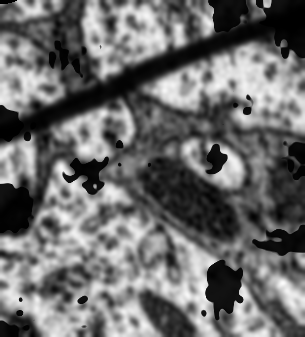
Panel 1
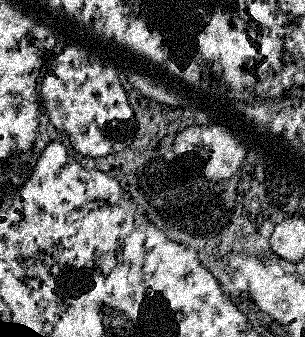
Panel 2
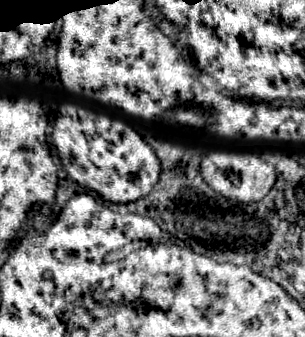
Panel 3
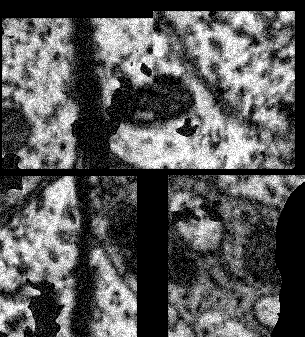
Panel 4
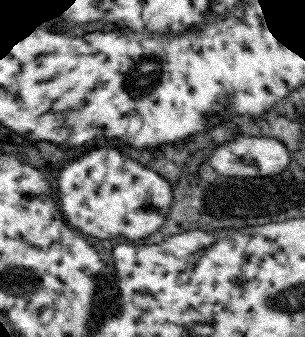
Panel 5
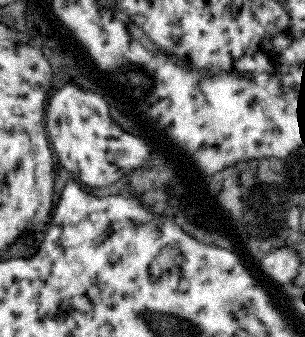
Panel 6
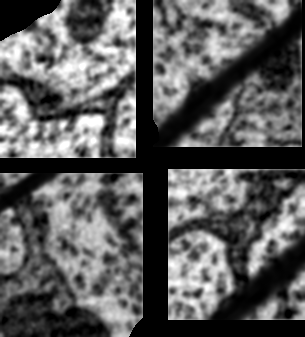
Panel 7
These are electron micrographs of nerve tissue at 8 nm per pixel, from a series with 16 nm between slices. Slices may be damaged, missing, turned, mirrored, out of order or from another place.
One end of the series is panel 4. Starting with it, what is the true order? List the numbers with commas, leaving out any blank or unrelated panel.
4, 7, 6, 1, 5, 2, 3

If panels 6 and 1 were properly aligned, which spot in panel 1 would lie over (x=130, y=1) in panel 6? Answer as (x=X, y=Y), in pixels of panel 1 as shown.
(x=190, y=2)

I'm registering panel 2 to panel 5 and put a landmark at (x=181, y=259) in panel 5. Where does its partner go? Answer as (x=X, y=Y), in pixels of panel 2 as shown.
(x=86, y=197)

